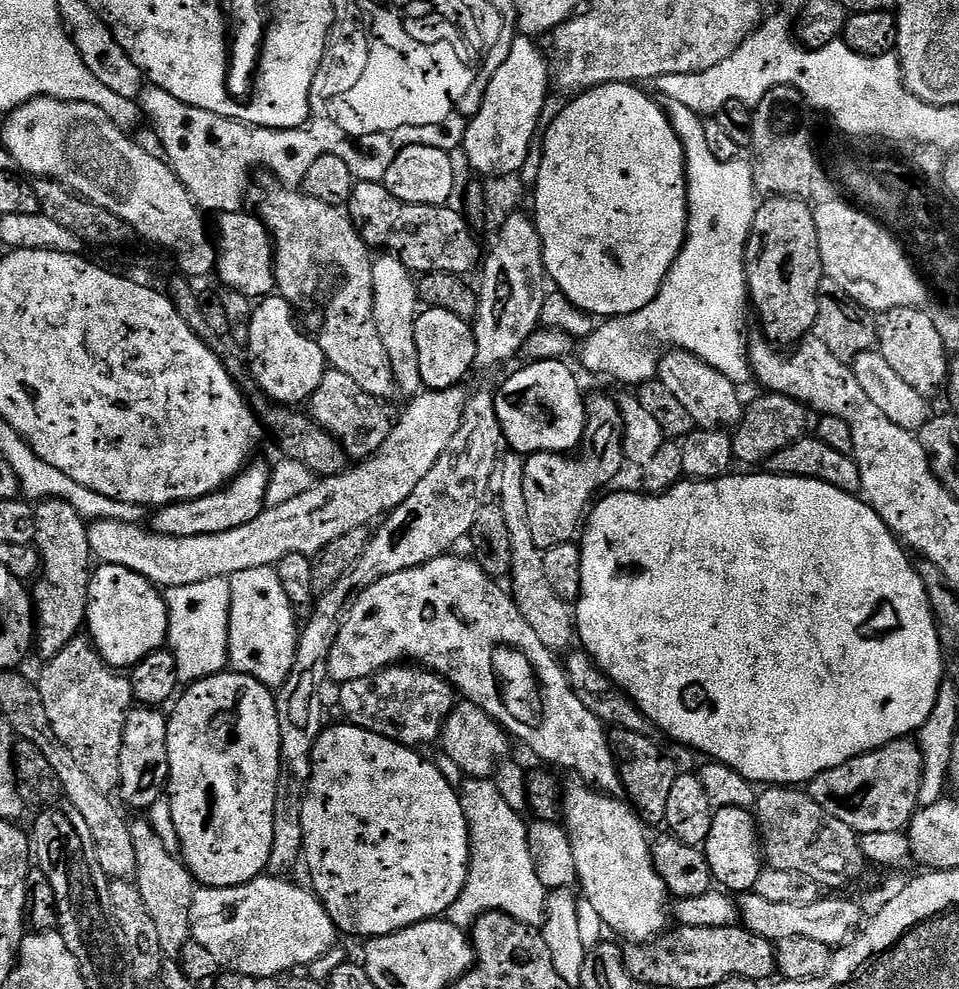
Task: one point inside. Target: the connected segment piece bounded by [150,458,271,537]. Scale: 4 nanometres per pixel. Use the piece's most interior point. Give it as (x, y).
(243, 498)

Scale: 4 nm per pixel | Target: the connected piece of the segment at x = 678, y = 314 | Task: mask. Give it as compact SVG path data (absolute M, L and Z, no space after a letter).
M674 100L667 101L668 121L674 126L684 147L686 174L688 175L688 234L678 258L668 271L668 277L660 292L645 308L628 316L613 316L584 344L584 364L592 372L613 376L624 384L643 386L658 376L660 357L665 350L693 352L700 360L716 368L737 386L752 384L752 365L748 362L749 341L744 340L744 315L750 312L748 274L744 251L748 248L748 236L753 235L752 223L758 207L756 183L752 177L752 165L747 159L719 160L714 158L706 142L705 117L695 113L690 106Z

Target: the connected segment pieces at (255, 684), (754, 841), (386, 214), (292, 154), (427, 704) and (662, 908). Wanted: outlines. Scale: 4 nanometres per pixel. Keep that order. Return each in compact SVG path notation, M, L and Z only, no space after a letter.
M225 670L220 675L206 676L204 680L189 683L179 693L175 704L176 709L170 712L168 716L170 766L168 767L166 792L170 800L172 796L172 824L176 827L177 838L180 839L179 855L188 865L188 869L192 871L192 876L197 885L220 888L236 887L239 884L248 883L252 879L265 875L270 862L270 846L274 846L274 798L280 777L280 726L278 724L276 696L273 689L266 687L262 682L258 682L254 677L242 676L239 672Z
M715 809L710 834L702 851L710 862L712 879L721 889L732 894L748 894L755 889L762 871L762 843L757 819L749 809Z
M362 181L352 188L346 211L368 245L385 244L385 249L399 254L413 273L449 272L467 277L468 272L481 267L482 251L468 225L469 217L463 211L455 212L452 206L404 204L383 183Z
M146 86L138 97L139 107L152 119L152 128L162 143L168 144L164 148L163 155L166 162L171 166L177 178L184 184L184 189L191 194L192 199L205 213L231 212L239 209L248 192L248 168L254 166L266 166L272 168L273 172L281 179L279 180L289 189L297 189L303 185L306 171L314 164L316 152L310 150L310 144L314 142L318 146L318 152L322 154L334 154L336 148L324 148L324 135L292 134L292 132L264 132L258 125L242 123L240 120L231 119L229 116L219 116L212 111L202 110L191 104L183 104L178 98L171 96L166 90L155 86Z
M412 662L390 664L368 676L345 679L341 684L340 704L348 715L347 723L409 746L432 744L435 740L437 743L446 718L458 703L458 693L447 677Z
M577 783L563 789L562 820L574 850L578 888L582 896L584 891L586 904L588 899L587 907L596 913L605 929L612 931L613 928L618 935L625 936L625 941L647 942L657 939L669 927L668 920L670 924L670 893L652 861L652 845L650 836L644 833L645 825L623 799L616 800L620 798L605 794L587 783Z

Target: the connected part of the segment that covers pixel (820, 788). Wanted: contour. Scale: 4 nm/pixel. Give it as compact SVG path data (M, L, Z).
M908 738L891 740L886 746L818 774L810 781L810 799L821 813L832 815L860 836L883 831L904 832L918 811L918 786L922 786L923 773L924 759L920 753L919 743Z

